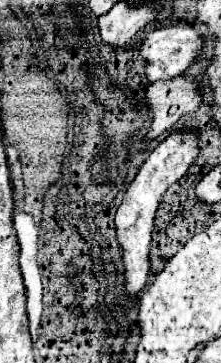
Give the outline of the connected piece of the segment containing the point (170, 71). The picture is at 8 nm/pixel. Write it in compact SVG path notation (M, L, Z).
M166 25L154 29L152 33L148 33L148 37L140 47L140 53L146 59L146 81L154 83L160 79L172 79L182 75L198 59L198 55L202 53L202 45L204 45L204 37L192 27Z

